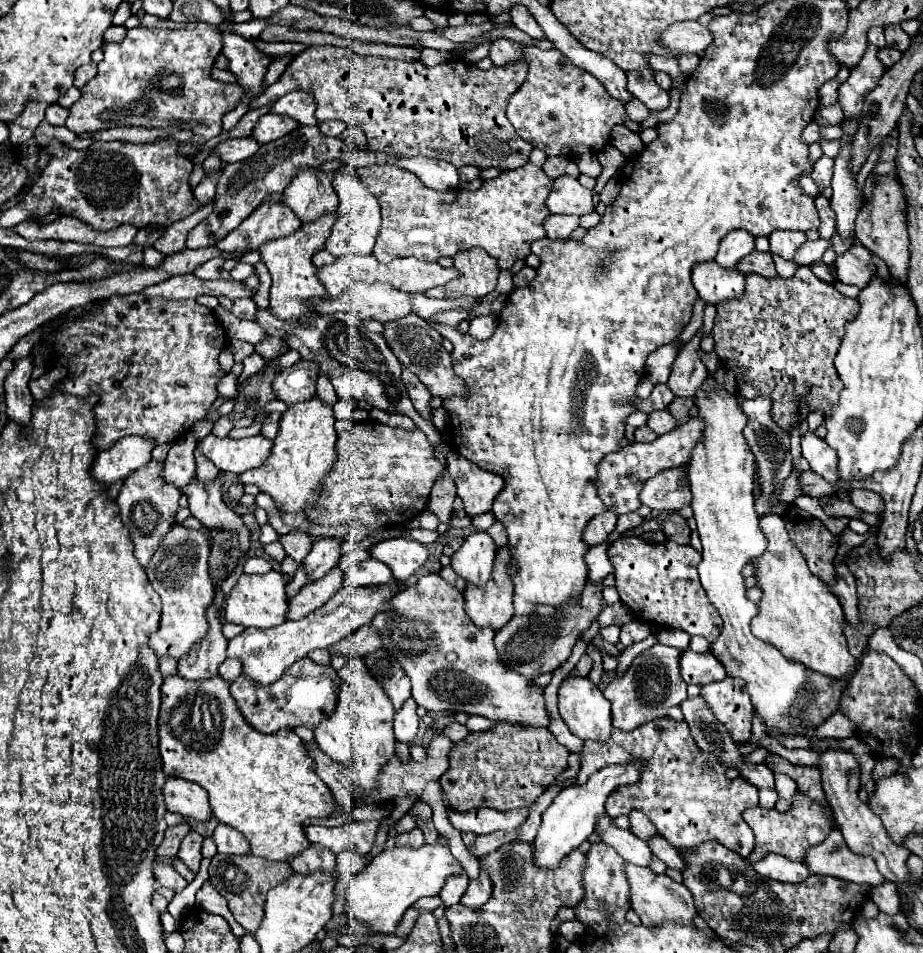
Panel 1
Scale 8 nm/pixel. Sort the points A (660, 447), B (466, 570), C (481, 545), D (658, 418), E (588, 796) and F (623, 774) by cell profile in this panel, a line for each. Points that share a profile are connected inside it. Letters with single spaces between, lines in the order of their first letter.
A
B C
D
E F

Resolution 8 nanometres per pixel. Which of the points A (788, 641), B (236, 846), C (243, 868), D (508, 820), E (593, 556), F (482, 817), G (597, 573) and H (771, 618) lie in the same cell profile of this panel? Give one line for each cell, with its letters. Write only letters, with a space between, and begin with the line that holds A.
A H
B
C
D F
E G

